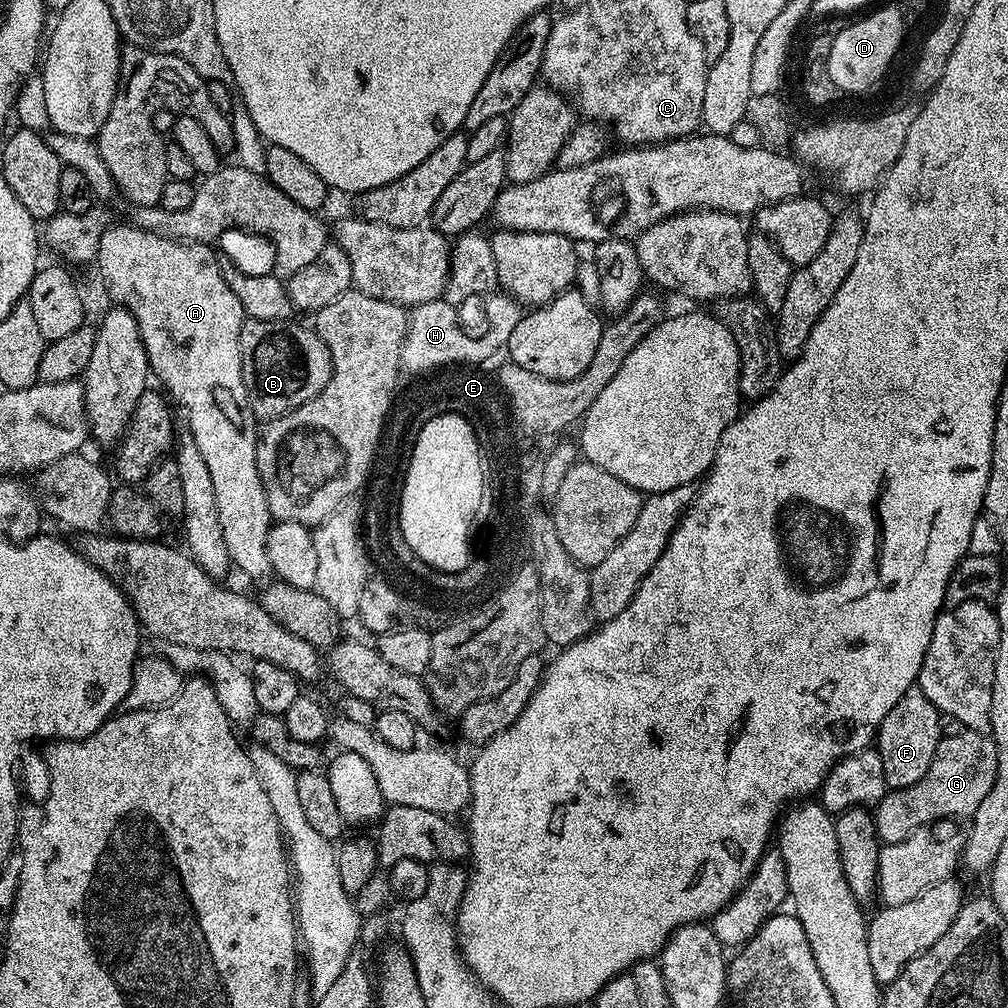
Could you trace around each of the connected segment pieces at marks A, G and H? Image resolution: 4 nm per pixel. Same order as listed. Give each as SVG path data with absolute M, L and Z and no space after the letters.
M121 222L113 223L102 234L94 264L100 267L100 276L111 303L130 310L134 322L138 322L151 375L160 379L159 387L167 393L171 403L184 411L187 431L192 433L194 442L198 442L198 451L202 453L206 470L210 470L210 479L214 482L218 522L222 522L222 538L233 565L237 569L240 567L242 575L264 582L273 575L268 557L268 532L274 521L258 474L258 421L242 382L240 335L246 317L242 302L238 302L234 290L230 290L226 278L220 273L220 260L212 250L206 244L170 240Z
M960 730L957 736L945 735L924 777L914 786L889 790L875 805L876 835L881 845L902 842L902 838L934 820L971 817L982 798L990 794L997 770L998 749L991 735L967 730Z
M500 292L486 299L484 332L478 336L468 334L460 324L457 307L445 299L431 300L417 305L410 314L407 334L404 336L406 356L404 362L410 368L426 368L450 360L477 361L491 359L496 351L503 351L522 315L522 308L511 296Z

